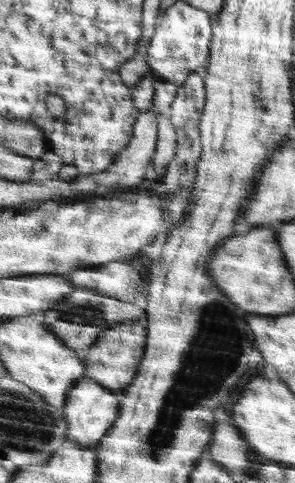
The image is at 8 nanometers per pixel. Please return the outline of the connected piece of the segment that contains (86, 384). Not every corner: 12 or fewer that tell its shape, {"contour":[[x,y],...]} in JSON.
{"contour":[[82,379],[64,404],[68,441],[96,447],[120,416],[114,390]]}

